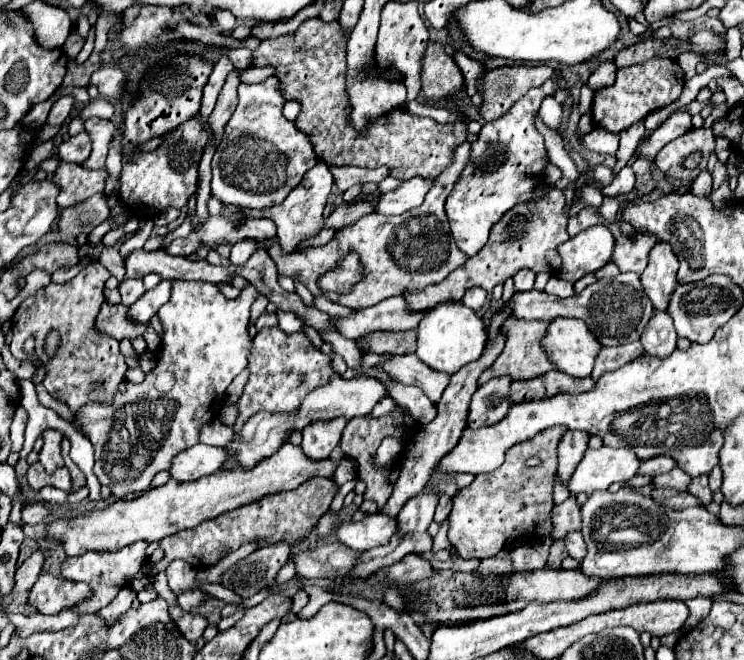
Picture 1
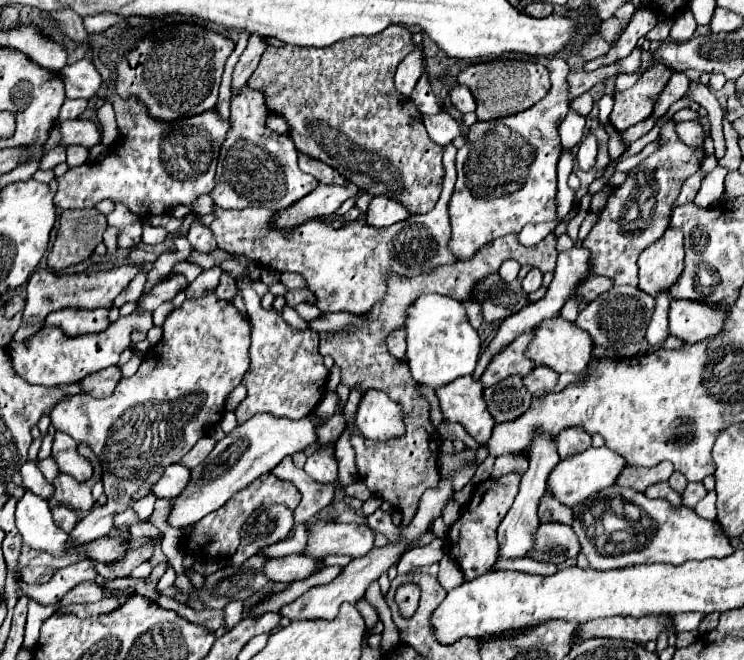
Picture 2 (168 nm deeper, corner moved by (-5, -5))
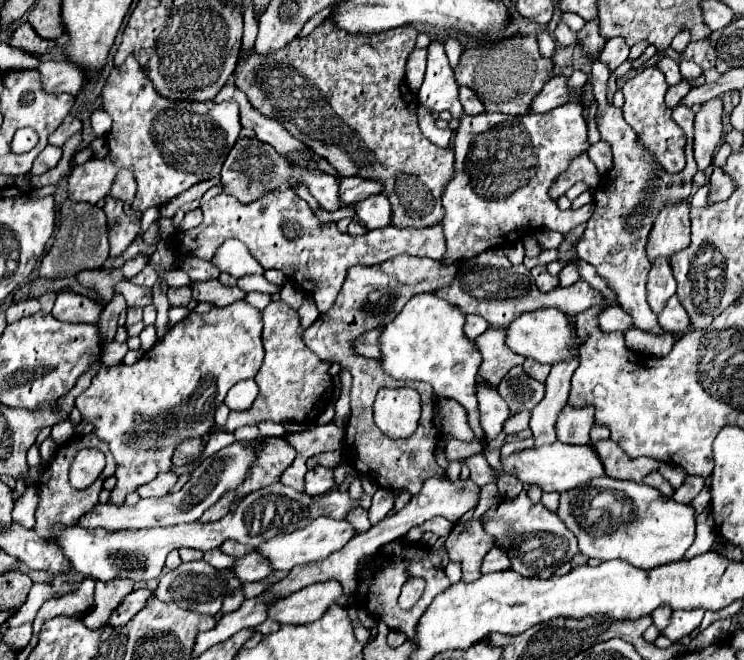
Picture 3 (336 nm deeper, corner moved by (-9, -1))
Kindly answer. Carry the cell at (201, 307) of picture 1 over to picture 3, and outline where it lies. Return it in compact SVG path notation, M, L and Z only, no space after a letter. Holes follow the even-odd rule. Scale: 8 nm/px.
M245 300L227 308L213 308L207 314L191 312L135 364L127 366L121 362L111 368L99 368L91 386L81 396L77 396L75 406L81 410L83 422L95 426L99 440L109 444L109 450L117 462L117 486L111 492L113 504L123 504L127 494L135 492L141 484L155 480L159 472L167 472L171 468L173 448L185 438L201 438L201 434L205 434L215 424L215 408L225 400L229 388L241 380L253 378L259 372L265 356L261 328L261 312L249 306Z

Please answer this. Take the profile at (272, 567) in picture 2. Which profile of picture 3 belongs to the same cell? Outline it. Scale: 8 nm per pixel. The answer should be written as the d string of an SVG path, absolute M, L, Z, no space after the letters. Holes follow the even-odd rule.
M251 552L251 554L245 554L245 556L237 558L233 562L231 570L243 584L245 582L261 582L273 572L269 568L267 560L263 560L263 556L259 556L257 552Z

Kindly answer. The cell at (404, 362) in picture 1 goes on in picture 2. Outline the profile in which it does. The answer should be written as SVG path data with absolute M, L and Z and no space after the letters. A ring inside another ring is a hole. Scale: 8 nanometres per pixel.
M471 376L457 378L447 386L435 388L435 396L439 398L445 420L459 422L479 444L489 440L495 422L483 402L483 386L479 380L475 382Z

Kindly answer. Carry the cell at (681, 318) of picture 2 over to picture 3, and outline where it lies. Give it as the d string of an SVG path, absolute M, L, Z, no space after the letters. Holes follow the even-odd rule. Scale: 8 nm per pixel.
M671 296L659 314L659 326L667 332L681 332L689 326L689 316L677 296Z

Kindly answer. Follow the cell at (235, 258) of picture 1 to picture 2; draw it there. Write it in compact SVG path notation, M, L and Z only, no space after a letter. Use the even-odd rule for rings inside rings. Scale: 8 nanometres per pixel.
M241 276L237 280L237 288L243 296L247 314L251 318L251 368L243 378L243 386L247 388L247 398L237 406L235 416L237 422L243 424L251 416L259 412L271 412L275 416L287 418L303 418L307 416L321 400L327 388L329 370L323 364L323 356L317 352L319 334L313 330L293 332L287 322L273 308L261 308L261 298L253 290L253 280L249 276Z

